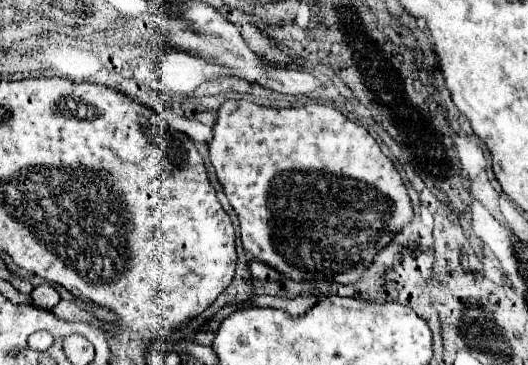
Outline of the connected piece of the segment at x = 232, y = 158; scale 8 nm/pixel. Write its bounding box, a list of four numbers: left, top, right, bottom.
[207,99,413,283]

